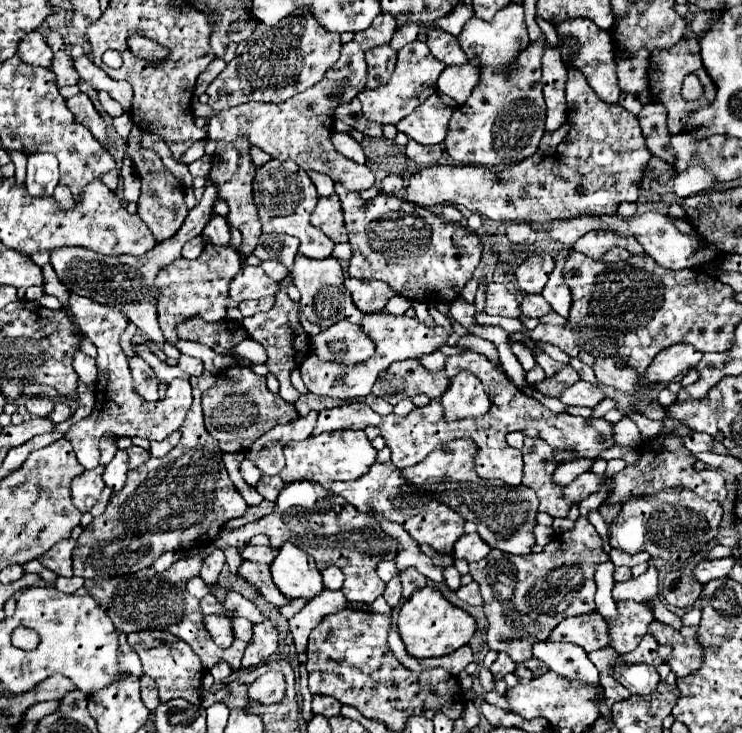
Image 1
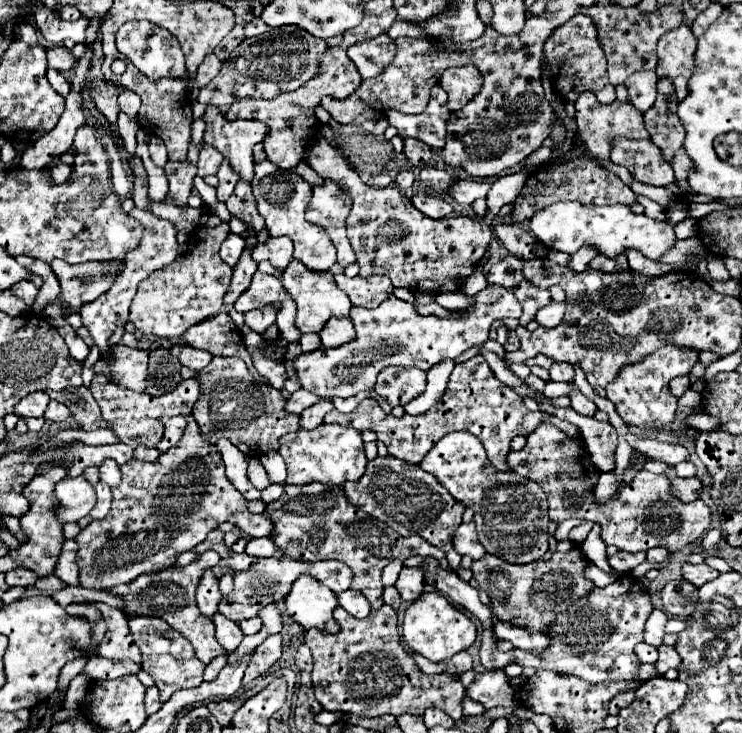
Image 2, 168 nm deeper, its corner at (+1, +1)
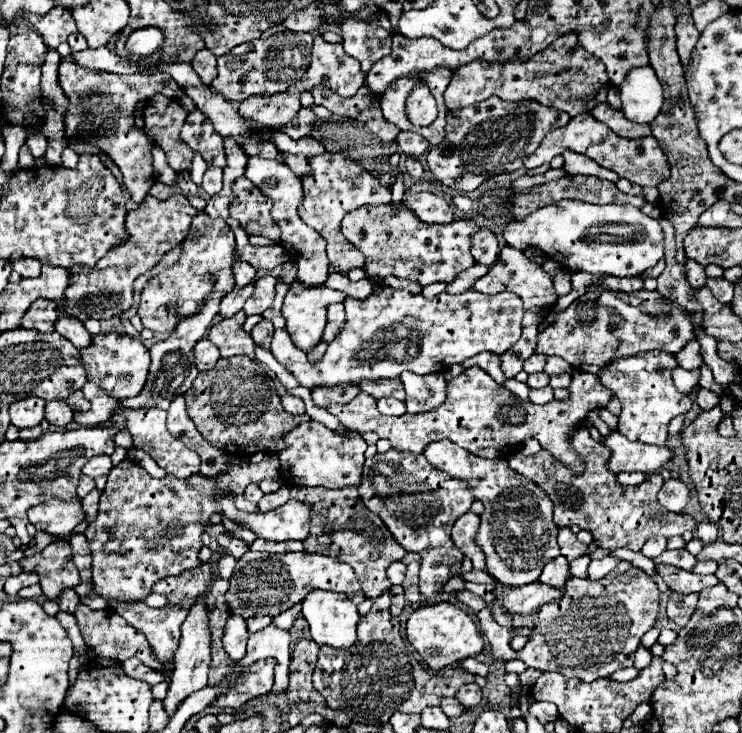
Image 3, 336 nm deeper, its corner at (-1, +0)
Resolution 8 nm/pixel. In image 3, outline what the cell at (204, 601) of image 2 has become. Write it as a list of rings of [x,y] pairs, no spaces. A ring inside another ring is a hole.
[[[198,599],[186,621],[182,623],[182,639],[180,639],[180,647],[178,647],[178,655],[176,655],[176,665],[174,665],[174,675],[172,675],[172,681],[170,681],[170,687],[168,687],[168,695],[164,699],[164,705],[166,705],[166,713],[172,715],[174,713],[174,707],[178,707],[180,699],[186,699],[186,695],[206,687],[206,677],[208,677],[208,669],[210,669],[210,663],[212,663],[212,655],[210,655],[210,627],[208,627],[208,615],[210,615],[210,609],[202,599]]]

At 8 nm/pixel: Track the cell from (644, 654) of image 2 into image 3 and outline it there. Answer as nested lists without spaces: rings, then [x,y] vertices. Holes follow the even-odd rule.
[[[638,647],[638,651],[636,651],[636,659],[634,659],[634,667],[638,667],[638,669],[644,669],[644,667],[648,667],[650,665],[650,661],[652,661],[652,653],[650,653],[650,649],[646,649],[646,647]]]

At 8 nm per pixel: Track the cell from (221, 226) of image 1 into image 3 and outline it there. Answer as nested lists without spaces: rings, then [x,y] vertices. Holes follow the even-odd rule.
[[[234,255],[232,271],[234,271],[234,277],[236,277],[236,285],[238,287],[244,287],[244,283],[252,283],[252,279],[256,277],[256,269],[250,263],[240,261],[238,255]]]

